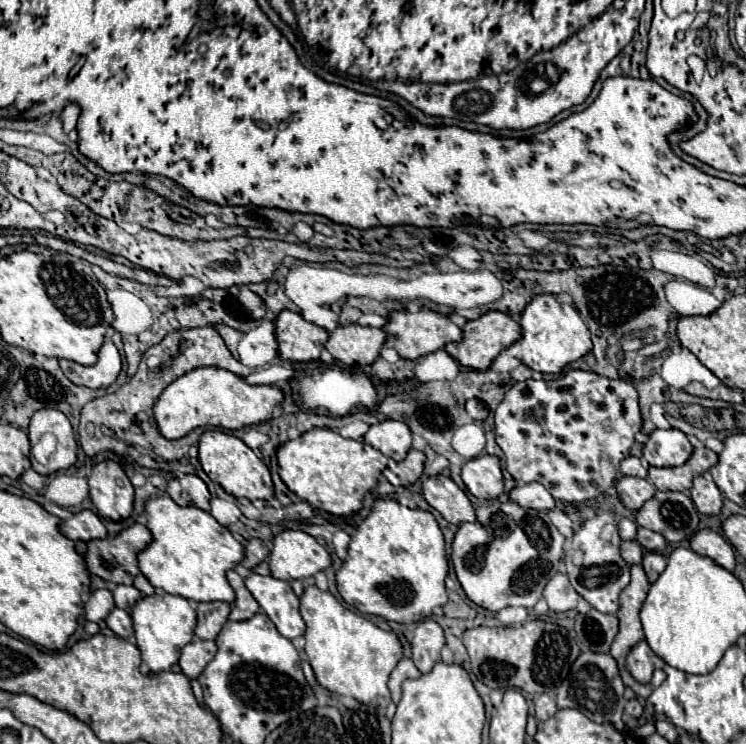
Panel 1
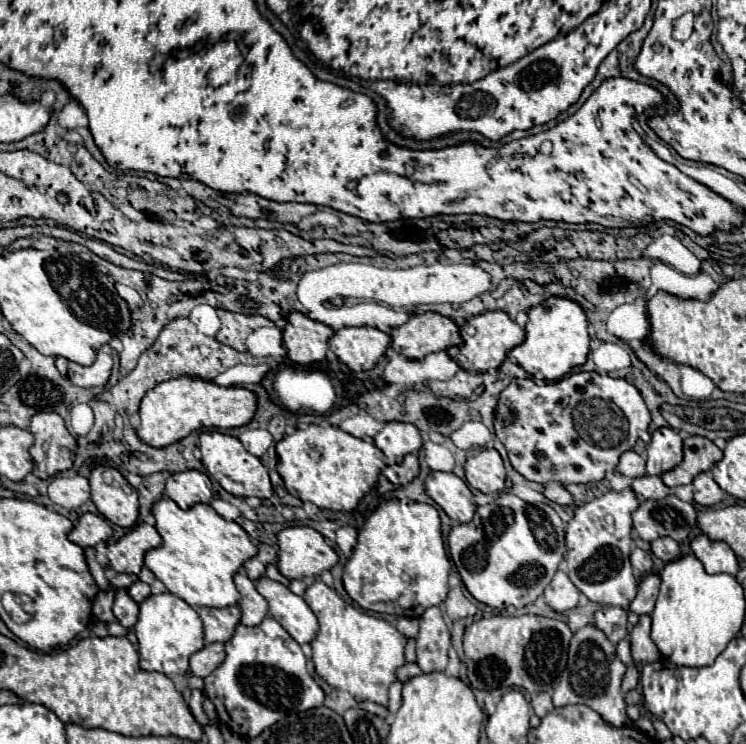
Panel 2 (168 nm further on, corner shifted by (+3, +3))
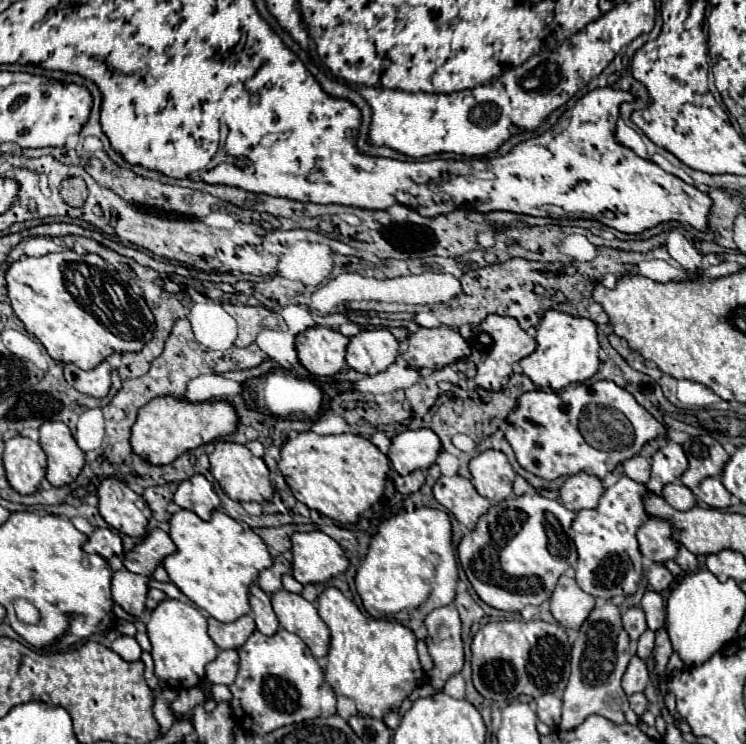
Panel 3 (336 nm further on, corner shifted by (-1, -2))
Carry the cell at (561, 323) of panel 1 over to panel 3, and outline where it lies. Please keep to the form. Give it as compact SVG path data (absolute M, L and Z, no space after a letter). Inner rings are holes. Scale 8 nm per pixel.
M546 311L542 317L542 323L536 333L536 349L528 357L520 361L524 373L538 385L538 387L550 387L550 389L562 389L570 383L582 383L590 379L598 367L598 335L596 335L596 323L584 317L574 317L562 311Z

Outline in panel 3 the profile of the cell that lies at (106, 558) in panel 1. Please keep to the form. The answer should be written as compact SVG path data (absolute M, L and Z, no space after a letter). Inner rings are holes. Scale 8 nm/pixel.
M162 529L150 531L138 545L134 545L132 551L124 557L124 567L130 573L150 577L154 569L160 565L160 561L176 551L176 545L172 543L170 535Z

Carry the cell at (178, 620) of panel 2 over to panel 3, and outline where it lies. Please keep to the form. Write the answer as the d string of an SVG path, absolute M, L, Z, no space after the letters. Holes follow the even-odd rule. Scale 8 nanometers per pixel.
M164 599L150 613L150 619L146 621L146 633L152 643L154 675L162 685L170 689L182 687L182 691L202 685L204 667L218 655L218 647L206 631L206 619L194 605L176 599Z

